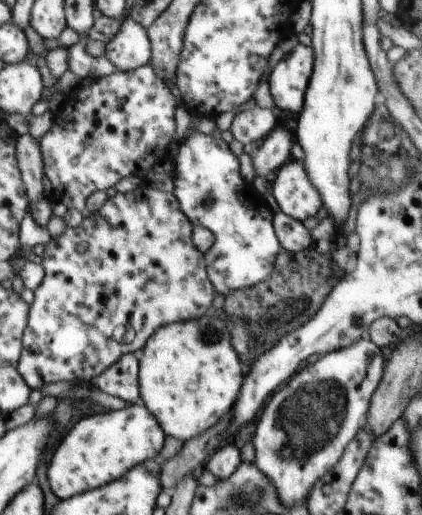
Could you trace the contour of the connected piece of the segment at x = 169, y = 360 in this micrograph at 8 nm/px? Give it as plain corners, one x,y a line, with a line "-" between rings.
214,311
198,319
174,322
159,327
148,338
139,353
138,361
142,403
158,420
166,436
172,436
184,442
218,423
220,418
232,409
245,377
245,369
231,342
231,331
227,328
225,321
218,314
214,314

